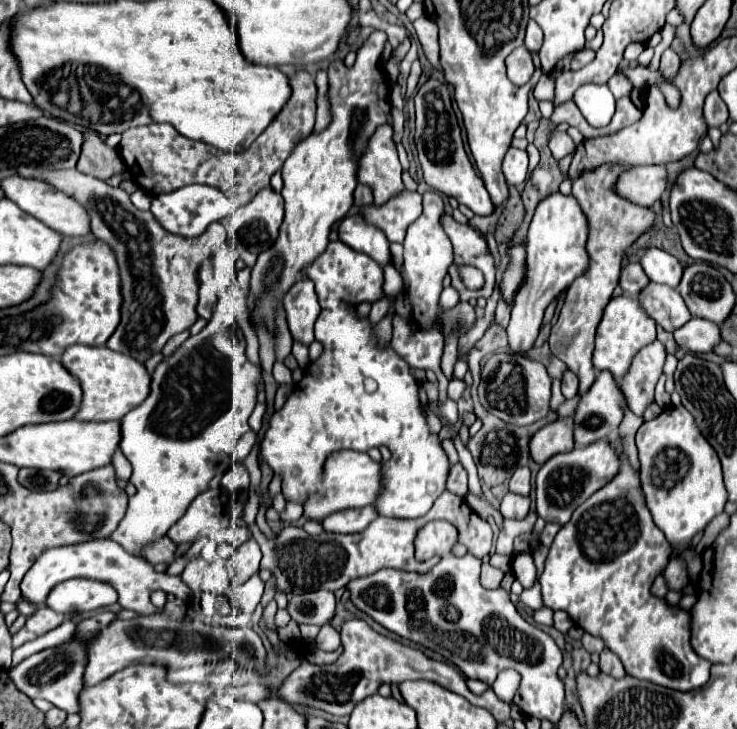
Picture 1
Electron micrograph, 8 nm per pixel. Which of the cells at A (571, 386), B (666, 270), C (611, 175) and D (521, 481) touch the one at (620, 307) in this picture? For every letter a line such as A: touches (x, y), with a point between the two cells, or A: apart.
A: apart
B: apart
C: touches (595, 337)
D: apart

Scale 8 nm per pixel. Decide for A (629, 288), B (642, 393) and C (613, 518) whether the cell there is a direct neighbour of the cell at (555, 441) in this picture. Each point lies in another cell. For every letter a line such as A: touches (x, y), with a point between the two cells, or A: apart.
A: apart
B: apart
C: apart

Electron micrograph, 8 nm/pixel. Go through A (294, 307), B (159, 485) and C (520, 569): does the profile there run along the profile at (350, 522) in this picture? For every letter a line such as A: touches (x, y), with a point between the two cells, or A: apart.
A: apart
B: apart
C: apart

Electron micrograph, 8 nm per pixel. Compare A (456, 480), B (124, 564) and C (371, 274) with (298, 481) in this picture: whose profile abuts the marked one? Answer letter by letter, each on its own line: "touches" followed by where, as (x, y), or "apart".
A: touches (446, 477)
B: apart
C: touches (337, 303)

